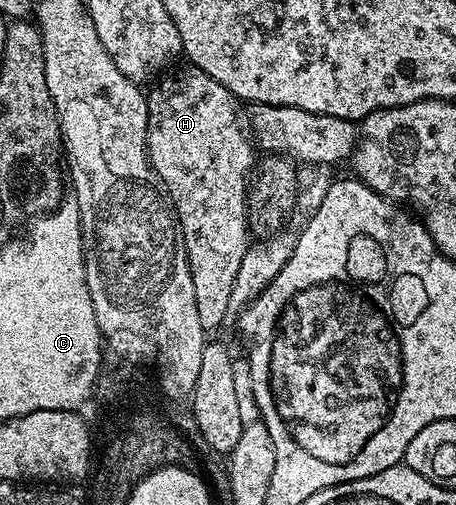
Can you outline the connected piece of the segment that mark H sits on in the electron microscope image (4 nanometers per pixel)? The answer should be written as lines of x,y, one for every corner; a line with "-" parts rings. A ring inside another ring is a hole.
185,66
179,71
171,70
163,74
153,84
155,87
146,95
148,109
146,147
150,151
150,163
173,194
178,219
182,223
186,255
189,257
190,271
197,286
200,323
207,331
213,331
222,321
227,320
228,301
234,279
250,244
249,207
246,197
248,184
256,167
256,158
254,159
256,147
251,140
251,144
246,140
248,131
243,120
242,123
238,120
239,104
230,91
224,89
220,81
208,77
208,73
204,73
198,67

